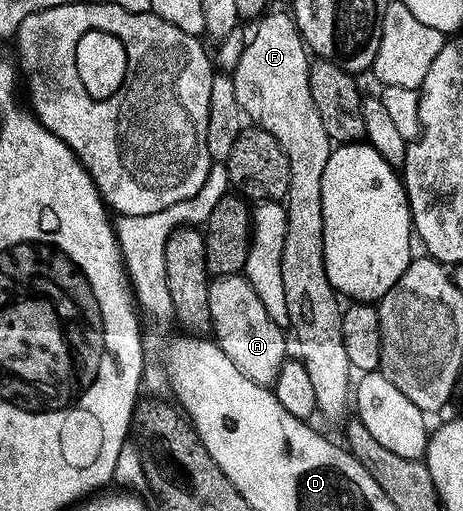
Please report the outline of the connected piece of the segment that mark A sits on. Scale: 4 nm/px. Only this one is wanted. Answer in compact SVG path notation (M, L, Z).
M245 274L219 275L211 282L208 293L208 309L210 310L210 325L213 338L228 357L232 357L235 365L252 381L256 381L261 387L273 388L277 381L277 375L281 371L282 364L287 361L286 335L287 332L272 317L268 317L268 309L256 297L256 289L246 279Z

